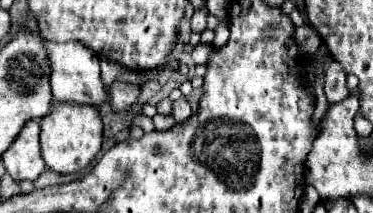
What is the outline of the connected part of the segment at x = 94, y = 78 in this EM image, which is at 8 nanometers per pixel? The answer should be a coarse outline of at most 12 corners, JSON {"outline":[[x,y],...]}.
{"outline":[[43,40],[55,102],[99,106],[99,58],[79,42]]}

